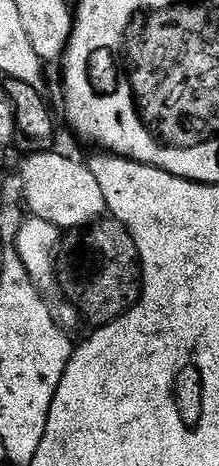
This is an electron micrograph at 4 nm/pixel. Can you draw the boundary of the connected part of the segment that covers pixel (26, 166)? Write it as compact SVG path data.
M61 151L32 152L20 169L23 180L22 200L30 207L30 216L52 222L59 230L81 230L107 215L104 194L96 183L89 163L61 156Z

